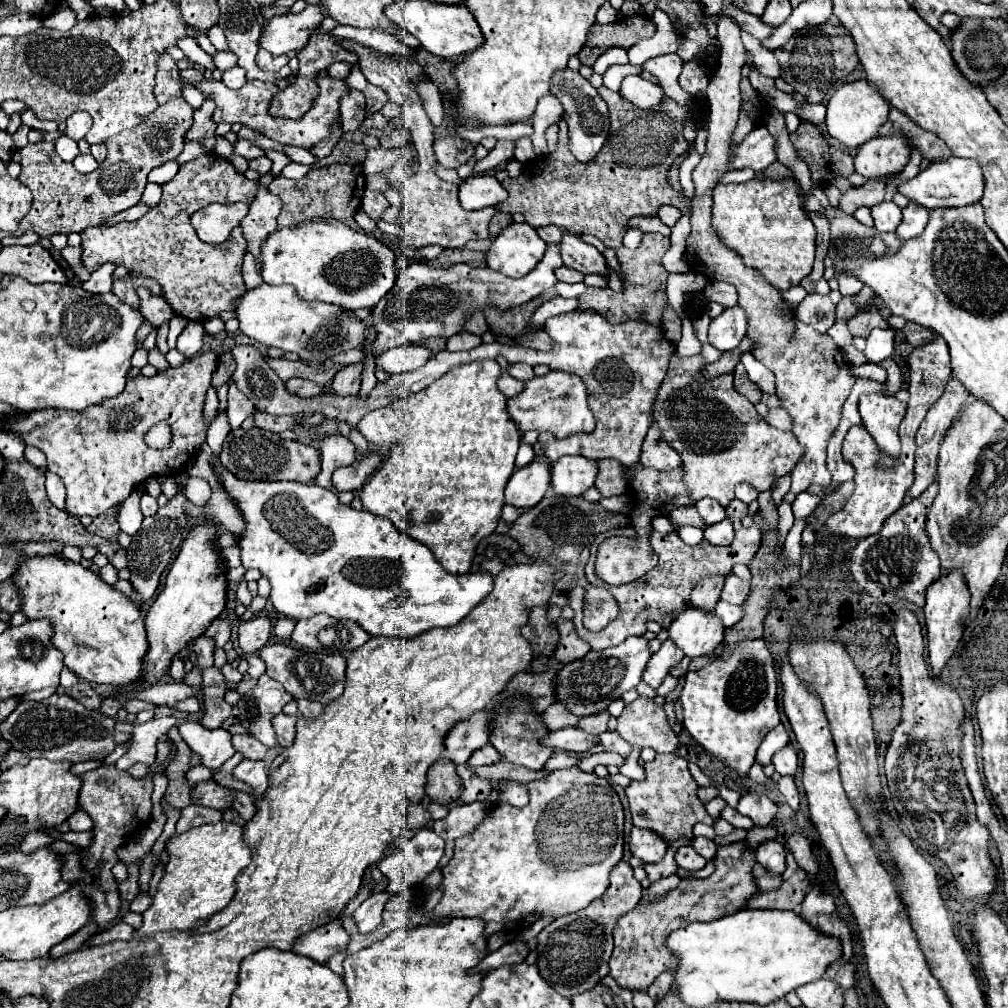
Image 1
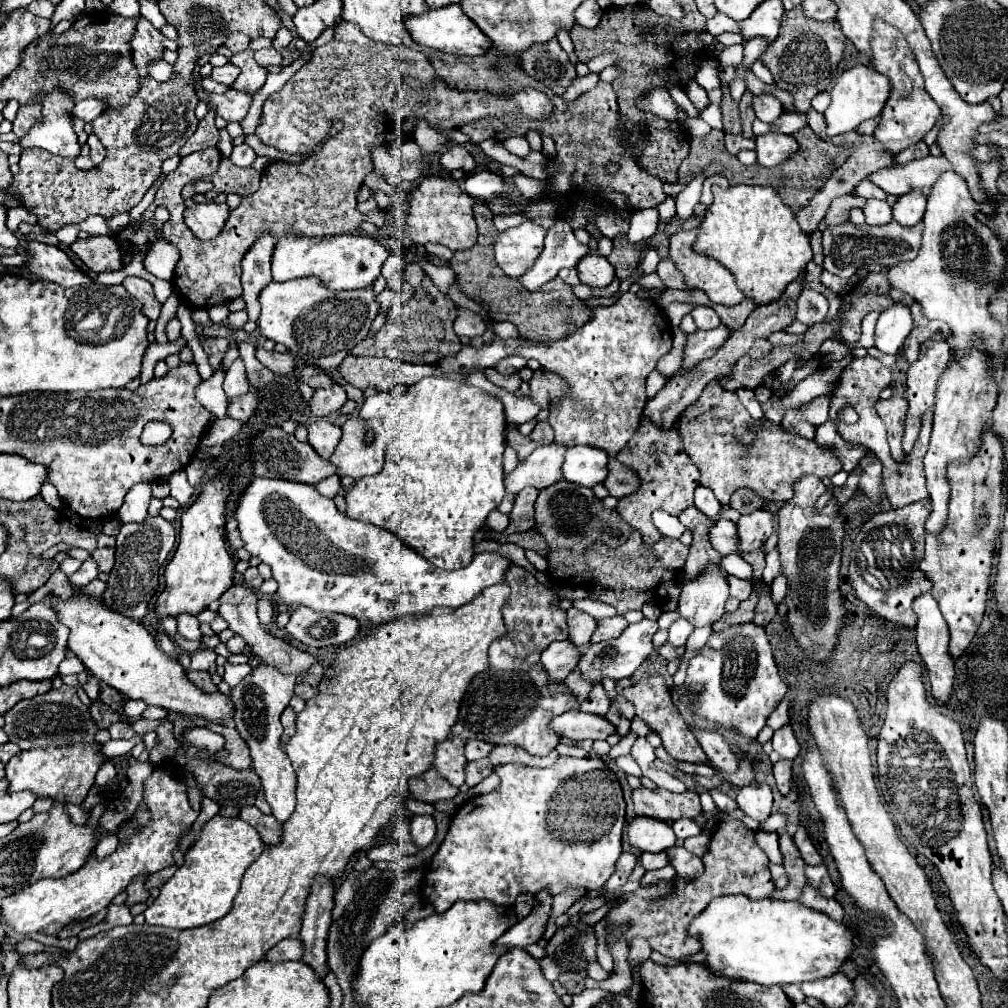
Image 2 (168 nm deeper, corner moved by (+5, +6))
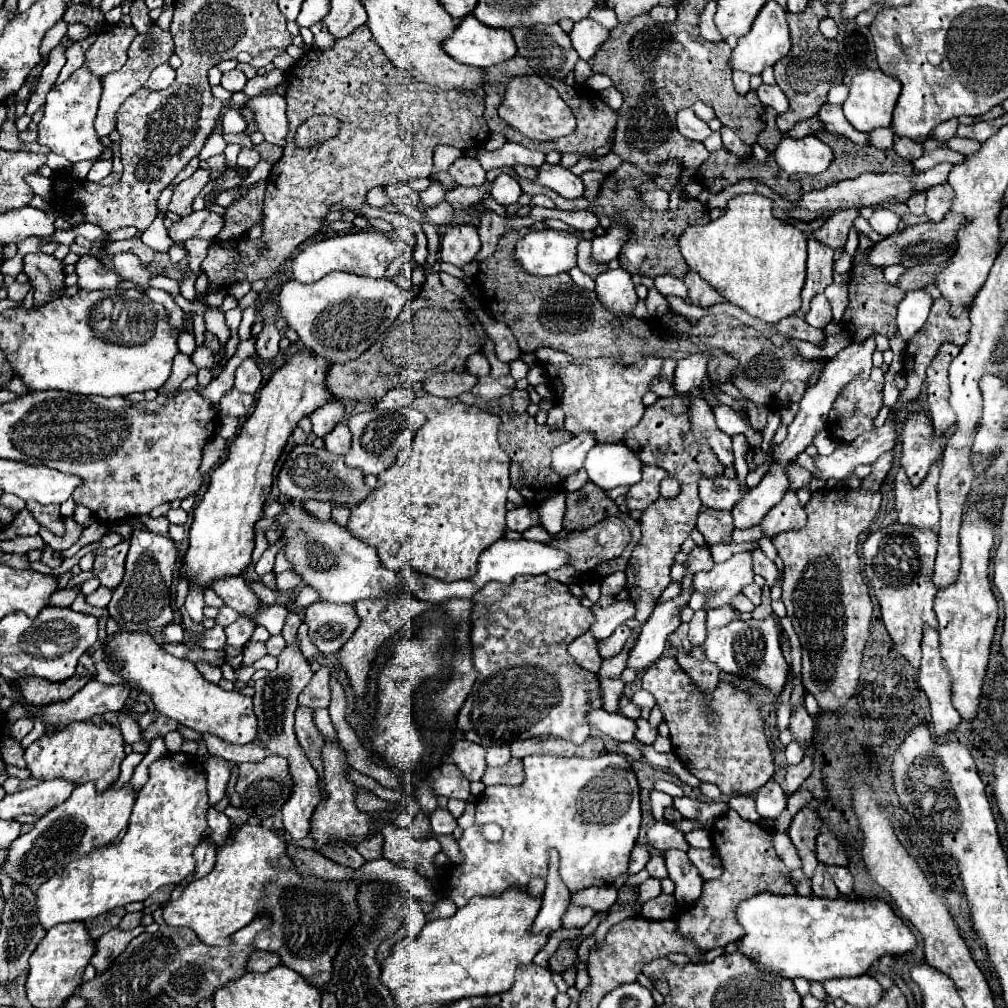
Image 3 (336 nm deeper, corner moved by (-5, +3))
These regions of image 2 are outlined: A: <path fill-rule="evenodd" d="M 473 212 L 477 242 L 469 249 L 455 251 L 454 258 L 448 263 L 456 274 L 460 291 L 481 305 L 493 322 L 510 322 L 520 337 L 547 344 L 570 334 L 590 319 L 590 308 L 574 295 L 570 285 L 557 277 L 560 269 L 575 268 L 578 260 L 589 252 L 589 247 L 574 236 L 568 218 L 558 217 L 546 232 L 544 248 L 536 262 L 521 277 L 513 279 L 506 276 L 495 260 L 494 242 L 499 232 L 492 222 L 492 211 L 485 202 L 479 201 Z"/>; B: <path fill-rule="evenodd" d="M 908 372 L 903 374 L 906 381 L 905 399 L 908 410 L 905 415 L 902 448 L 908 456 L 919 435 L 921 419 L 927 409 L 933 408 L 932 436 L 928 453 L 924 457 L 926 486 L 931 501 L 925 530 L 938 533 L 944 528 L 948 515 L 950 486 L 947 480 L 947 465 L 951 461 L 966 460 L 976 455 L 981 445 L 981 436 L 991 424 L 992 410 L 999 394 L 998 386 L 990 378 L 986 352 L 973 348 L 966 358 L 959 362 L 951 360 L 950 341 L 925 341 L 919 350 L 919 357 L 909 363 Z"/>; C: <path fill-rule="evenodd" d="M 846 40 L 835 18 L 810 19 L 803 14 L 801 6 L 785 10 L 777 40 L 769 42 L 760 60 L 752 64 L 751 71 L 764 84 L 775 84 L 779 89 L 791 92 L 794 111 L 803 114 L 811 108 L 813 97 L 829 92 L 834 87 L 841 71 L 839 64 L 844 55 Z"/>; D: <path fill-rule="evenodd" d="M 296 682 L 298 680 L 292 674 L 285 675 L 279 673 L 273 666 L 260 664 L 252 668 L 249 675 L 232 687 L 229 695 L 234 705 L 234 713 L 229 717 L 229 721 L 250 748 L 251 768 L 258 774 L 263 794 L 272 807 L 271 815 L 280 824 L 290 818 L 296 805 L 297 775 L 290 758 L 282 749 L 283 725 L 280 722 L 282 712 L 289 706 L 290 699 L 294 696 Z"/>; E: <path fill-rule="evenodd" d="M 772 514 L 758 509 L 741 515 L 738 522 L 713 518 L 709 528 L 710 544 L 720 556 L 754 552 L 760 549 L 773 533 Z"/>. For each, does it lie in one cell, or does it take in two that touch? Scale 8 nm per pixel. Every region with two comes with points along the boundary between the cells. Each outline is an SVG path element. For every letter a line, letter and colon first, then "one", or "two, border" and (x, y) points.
A: two, border (556, 277), (544, 282), (533, 290), (526, 288), (515, 279)
B: two, border (951, 360), (938, 377), (933, 407)
C: two, border (758, 60), (769, 70), (775, 83)
D: one
E: two, border (735, 524), (737, 539), (737, 553)

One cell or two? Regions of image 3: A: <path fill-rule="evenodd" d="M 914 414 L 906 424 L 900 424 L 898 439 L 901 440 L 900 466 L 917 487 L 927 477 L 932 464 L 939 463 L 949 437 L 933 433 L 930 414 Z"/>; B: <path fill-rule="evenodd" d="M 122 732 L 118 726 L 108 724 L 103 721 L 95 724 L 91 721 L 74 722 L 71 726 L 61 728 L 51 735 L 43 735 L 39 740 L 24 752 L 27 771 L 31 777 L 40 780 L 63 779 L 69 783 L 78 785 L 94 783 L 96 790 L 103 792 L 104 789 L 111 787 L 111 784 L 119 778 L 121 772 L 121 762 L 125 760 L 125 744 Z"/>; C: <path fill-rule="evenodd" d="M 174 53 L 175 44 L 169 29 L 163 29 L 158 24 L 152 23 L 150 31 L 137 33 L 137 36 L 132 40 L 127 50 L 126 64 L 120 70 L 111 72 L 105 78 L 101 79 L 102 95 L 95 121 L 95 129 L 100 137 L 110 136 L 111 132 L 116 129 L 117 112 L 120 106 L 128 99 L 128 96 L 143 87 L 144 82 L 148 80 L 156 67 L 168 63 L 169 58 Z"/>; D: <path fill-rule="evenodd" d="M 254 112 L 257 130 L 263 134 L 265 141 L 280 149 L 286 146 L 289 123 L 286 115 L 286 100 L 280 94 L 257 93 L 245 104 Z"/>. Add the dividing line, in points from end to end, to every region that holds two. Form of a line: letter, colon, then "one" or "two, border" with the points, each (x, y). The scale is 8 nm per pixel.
A: one
B: one
C: one
D: one

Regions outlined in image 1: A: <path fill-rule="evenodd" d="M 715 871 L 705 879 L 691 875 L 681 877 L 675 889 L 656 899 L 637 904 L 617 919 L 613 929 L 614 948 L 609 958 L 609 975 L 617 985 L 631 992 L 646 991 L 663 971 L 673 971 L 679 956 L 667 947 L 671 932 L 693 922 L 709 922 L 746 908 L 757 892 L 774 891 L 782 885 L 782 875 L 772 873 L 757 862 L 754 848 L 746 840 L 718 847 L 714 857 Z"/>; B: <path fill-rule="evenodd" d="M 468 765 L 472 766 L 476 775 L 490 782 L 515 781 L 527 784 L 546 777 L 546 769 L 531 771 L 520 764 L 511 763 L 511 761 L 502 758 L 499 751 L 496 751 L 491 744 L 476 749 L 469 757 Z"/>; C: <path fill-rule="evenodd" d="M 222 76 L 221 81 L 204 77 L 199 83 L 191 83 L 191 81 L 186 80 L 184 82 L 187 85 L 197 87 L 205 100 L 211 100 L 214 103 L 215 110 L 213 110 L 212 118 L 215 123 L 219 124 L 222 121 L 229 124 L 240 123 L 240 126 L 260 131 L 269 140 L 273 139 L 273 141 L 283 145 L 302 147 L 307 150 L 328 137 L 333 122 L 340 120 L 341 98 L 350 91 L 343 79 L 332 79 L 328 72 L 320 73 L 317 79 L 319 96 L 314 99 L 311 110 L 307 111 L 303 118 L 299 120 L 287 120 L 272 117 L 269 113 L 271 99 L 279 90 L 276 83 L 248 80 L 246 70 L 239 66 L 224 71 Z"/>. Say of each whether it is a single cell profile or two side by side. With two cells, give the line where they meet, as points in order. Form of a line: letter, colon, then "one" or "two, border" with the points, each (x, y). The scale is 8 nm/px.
A: two, border (756, 861), (752, 866), (751, 874), (760, 891)
B: two, border (501, 758), (491, 764), (479, 765), (473, 768)
C: two, border (222, 79), (225, 85), (233, 89), (239, 88), (247, 79)

